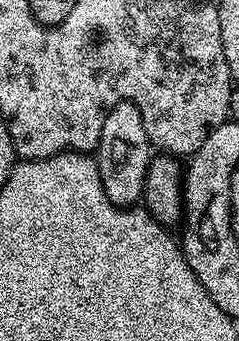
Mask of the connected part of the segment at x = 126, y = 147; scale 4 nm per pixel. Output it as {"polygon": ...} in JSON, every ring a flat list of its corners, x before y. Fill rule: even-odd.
{"polygon":[[122,100,105,114,97,149,101,186,111,204,117,208,130,208,144,199,143,183,152,159,153,145,147,137,145,122,141,122,141,110,137,110,137,106,128,100]]}

